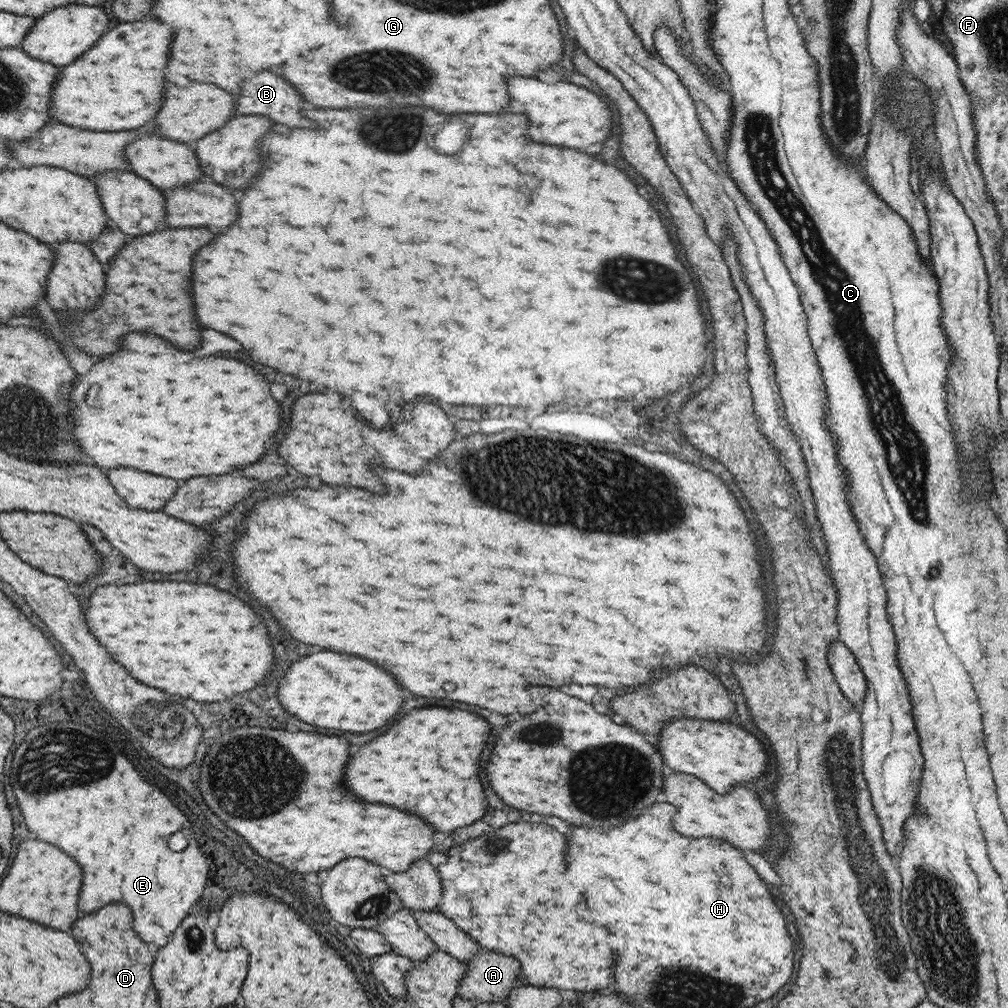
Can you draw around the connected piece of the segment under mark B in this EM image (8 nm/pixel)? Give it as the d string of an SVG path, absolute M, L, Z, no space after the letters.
M254 72L246 76L242 96L236 106L236 115L264 115L275 123L284 124L292 129L295 128L316 128L316 122L304 118L300 112L309 106L305 96L290 84L282 76L272 72Z

